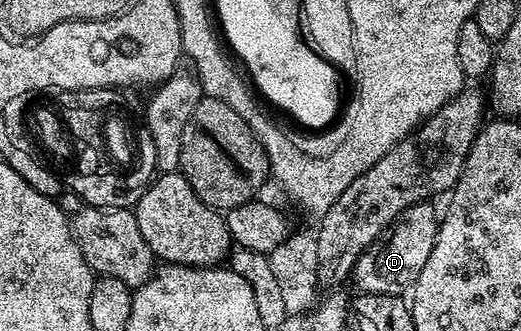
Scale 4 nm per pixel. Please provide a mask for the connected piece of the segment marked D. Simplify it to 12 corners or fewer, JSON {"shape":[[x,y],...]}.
{"shape":[[409,206],[356,260],[363,294],[401,295],[420,276],[439,211]]}

